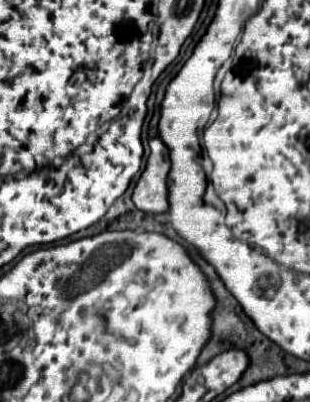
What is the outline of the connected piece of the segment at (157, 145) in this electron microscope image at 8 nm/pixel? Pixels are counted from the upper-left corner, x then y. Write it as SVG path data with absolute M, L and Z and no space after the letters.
M155 137L149 141L151 155L147 159L147 167L141 173L135 191L133 191L133 203L137 209L145 213L163 213L169 209L169 189L167 189L167 175L171 169L169 149L165 143Z

